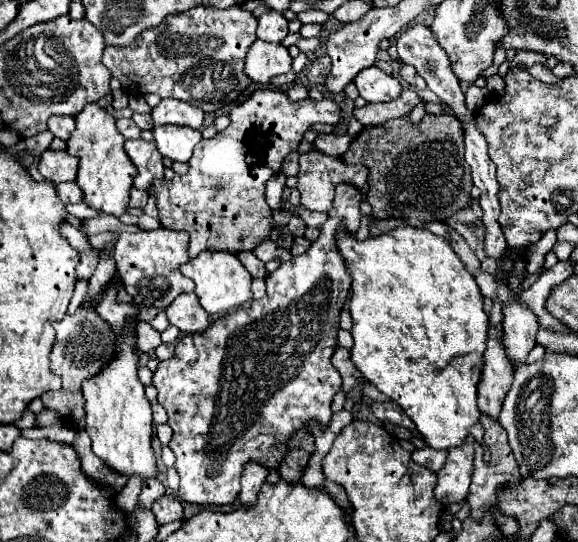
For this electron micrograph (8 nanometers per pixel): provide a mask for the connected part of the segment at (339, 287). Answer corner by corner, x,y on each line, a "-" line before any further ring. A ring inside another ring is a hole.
322,230
320,238
300,256
292,256
292,260
284,262
278,270
274,270
272,274
266,276
266,296
262,300
252,300
250,306
244,308
244,312
248,314
248,318
238,318
238,314
230,312
224,314
220,318
216,318
204,332
200,334
186,334
184,338
180,338
176,342
176,354
170,360
162,360
154,372
154,386
158,388
158,402
166,408
168,412
168,424
174,430
174,436
170,440
170,448
176,454
176,470
180,474
180,490
178,490
178,498
192,502
192,504
230,504
236,500
236,496
240,494
240,472
242,472
242,464
248,460
258,460
258,462
266,462
268,456
276,456
276,464
266,464
266,466
278,466
278,462
284,458
286,442
290,440
290,436
302,428
308,426
308,420
316,418
320,424
328,424
332,410
332,398
334,394
340,390
342,386
342,378
338,374
338,370
332,366
332,354
338,346
338,330
340,330
340,312
344,306
344,300
350,292
350,276
344,274
346,266
340,258
334,258
338,252
332,246
332,232

